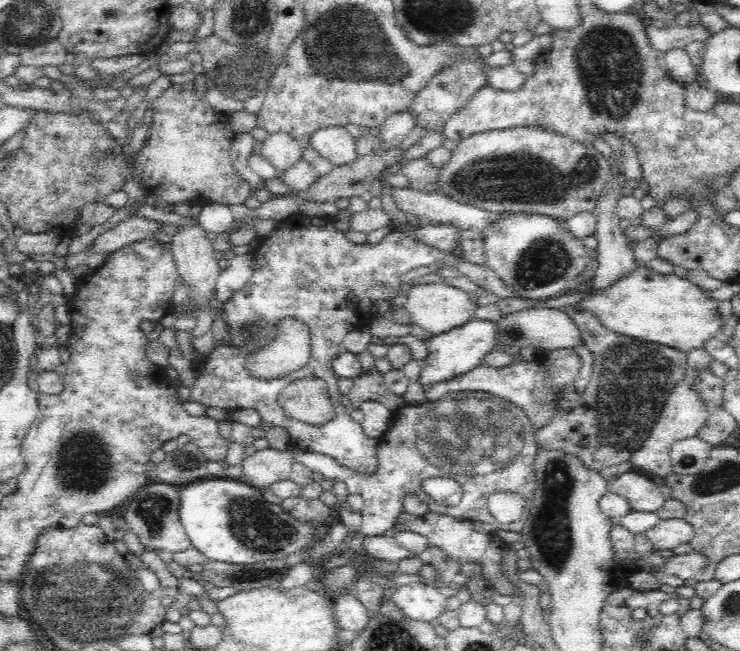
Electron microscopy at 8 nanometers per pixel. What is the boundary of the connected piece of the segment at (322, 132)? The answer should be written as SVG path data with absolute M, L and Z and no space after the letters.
M322 128L311 135L310 147L334 167L351 164L357 158L357 146L346 128Z

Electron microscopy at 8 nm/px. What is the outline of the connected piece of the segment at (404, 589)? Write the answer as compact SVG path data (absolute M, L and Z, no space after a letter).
M414 582L398 586L391 600L407 618L430 623L445 612L447 598L440 591L422 582Z

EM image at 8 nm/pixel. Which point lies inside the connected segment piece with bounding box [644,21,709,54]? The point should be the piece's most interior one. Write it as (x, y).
(672, 36)

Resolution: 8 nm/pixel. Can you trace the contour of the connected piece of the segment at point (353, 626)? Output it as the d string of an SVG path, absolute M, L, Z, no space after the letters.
M344 593L336 598L333 613L339 630L349 630L358 635L369 624L368 610L351 593Z

